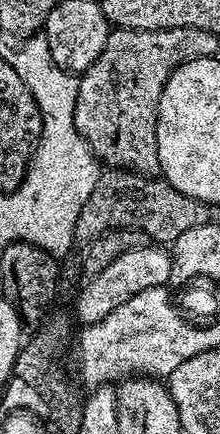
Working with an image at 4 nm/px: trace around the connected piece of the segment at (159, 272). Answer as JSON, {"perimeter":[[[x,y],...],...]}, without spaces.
{"perimeter":[[[151,244],[144,248],[136,248],[132,252],[124,252],[124,256],[118,257],[117,260],[112,260],[112,264],[108,264],[108,268],[104,268],[104,272],[100,272],[96,277],[89,279],[85,283],[87,286],[79,292],[78,303],[75,304],[73,313],[76,318],[76,313],[78,313],[79,323],[82,324],[104,320],[104,316],[108,316],[108,312],[112,312],[112,308],[120,308],[120,304],[124,304],[124,300],[132,300],[132,296],[136,296],[136,292],[144,292],[144,288],[166,286],[170,282],[171,272],[170,250],[165,245]]]}

